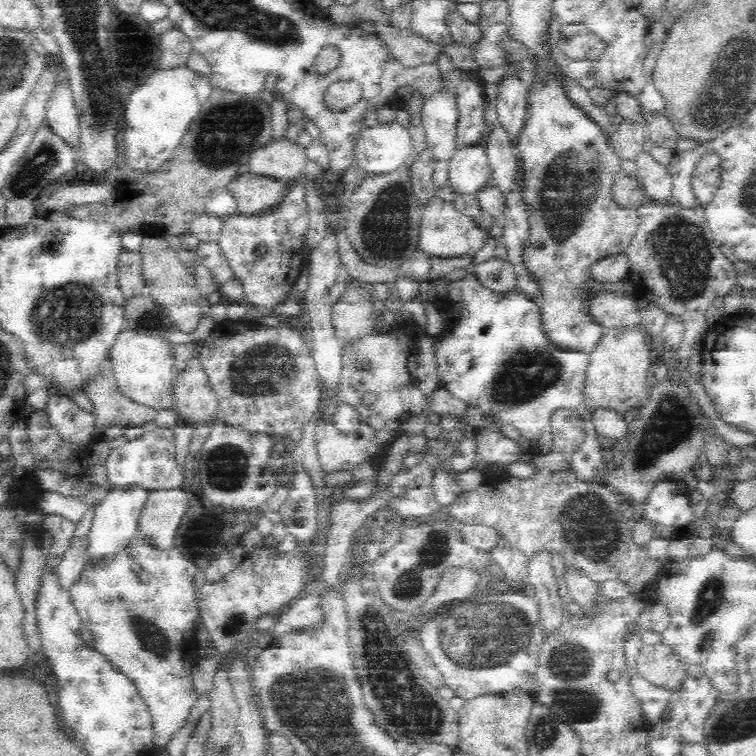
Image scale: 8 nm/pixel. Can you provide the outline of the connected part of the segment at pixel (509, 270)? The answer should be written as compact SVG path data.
M493 257L473 265L474 275L482 286L494 294L508 294L515 290L515 272L513 266L504 259Z

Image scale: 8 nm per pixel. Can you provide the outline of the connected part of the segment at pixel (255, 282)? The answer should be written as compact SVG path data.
M302 179L284 197L284 200L276 210L256 217L245 217L234 214L234 216L227 217L228 220L223 220L219 241L221 242L222 250L228 255L232 272L236 273L244 283L244 302L258 307L265 306L272 310L274 306L285 300L286 294L290 292L297 280L300 270L305 266L302 258L306 251L304 238L309 230L309 216L306 210L307 205L304 195L305 180Z

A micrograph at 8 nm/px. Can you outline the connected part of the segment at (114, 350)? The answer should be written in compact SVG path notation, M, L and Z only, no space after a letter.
M136 330L120 331L118 338L109 350L108 356L113 368L118 390L135 402L154 410L173 408L172 396L172 348L160 336L148 336Z

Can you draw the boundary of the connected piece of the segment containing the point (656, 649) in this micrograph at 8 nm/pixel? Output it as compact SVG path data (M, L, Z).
M667 644L641 646L635 660L635 671L652 686L680 689L686 676L687 665Z

